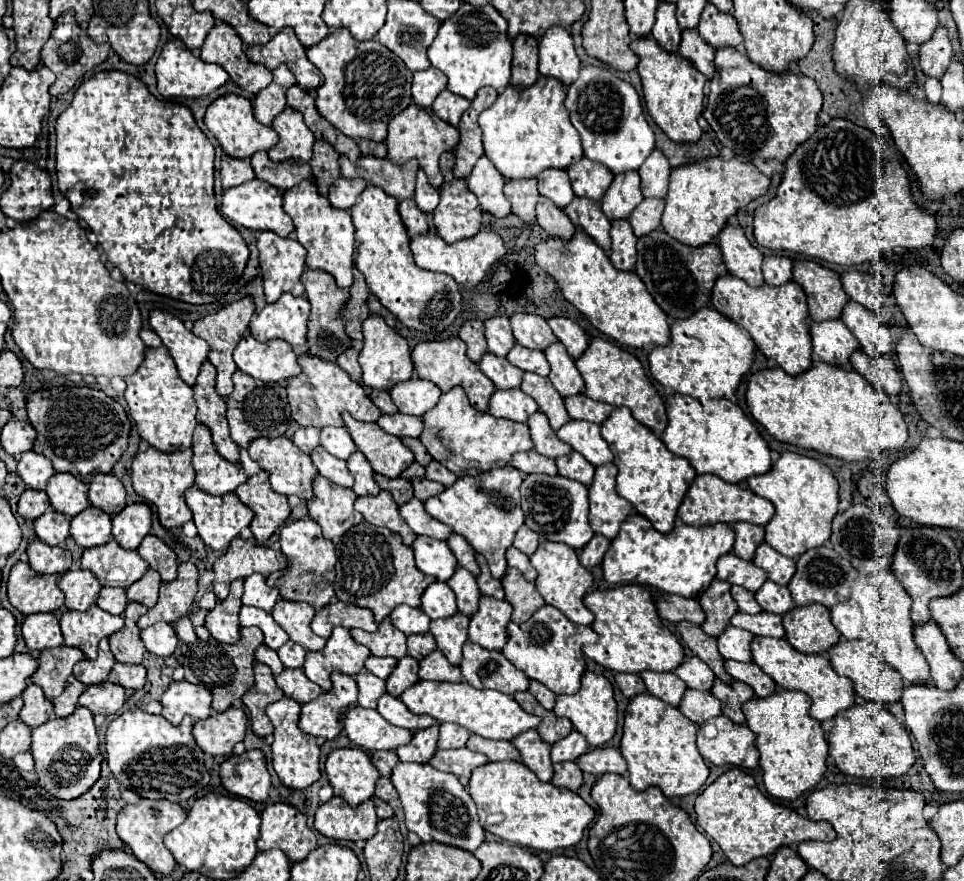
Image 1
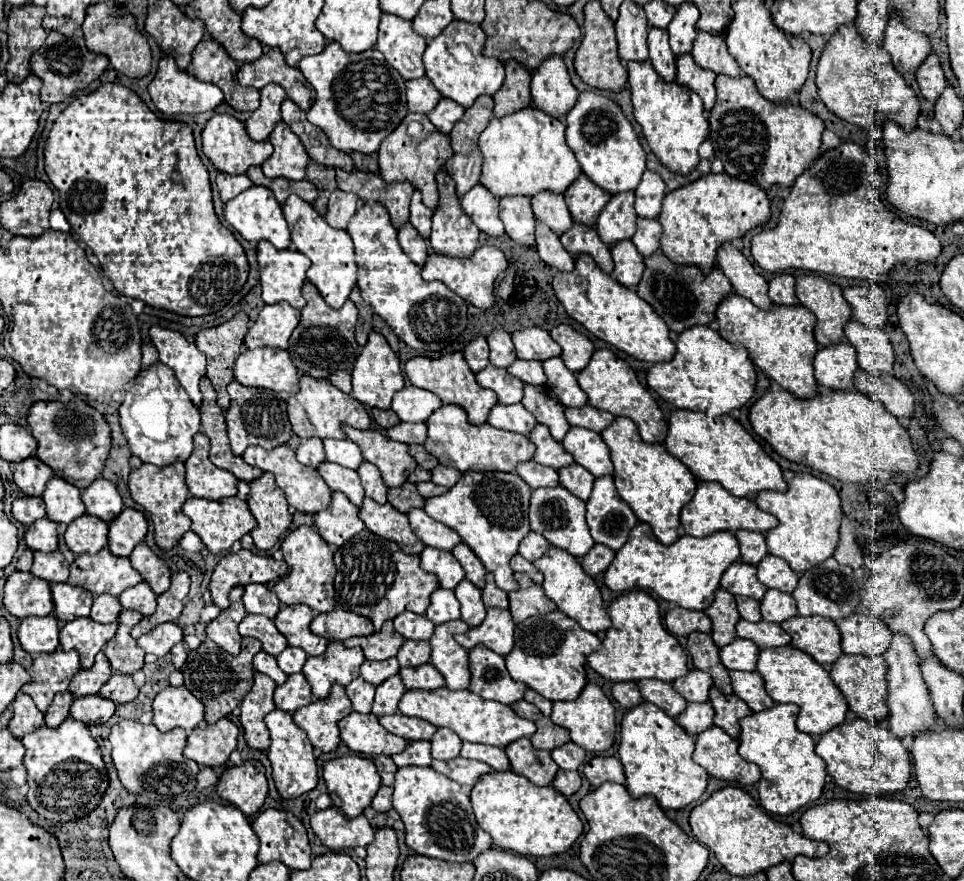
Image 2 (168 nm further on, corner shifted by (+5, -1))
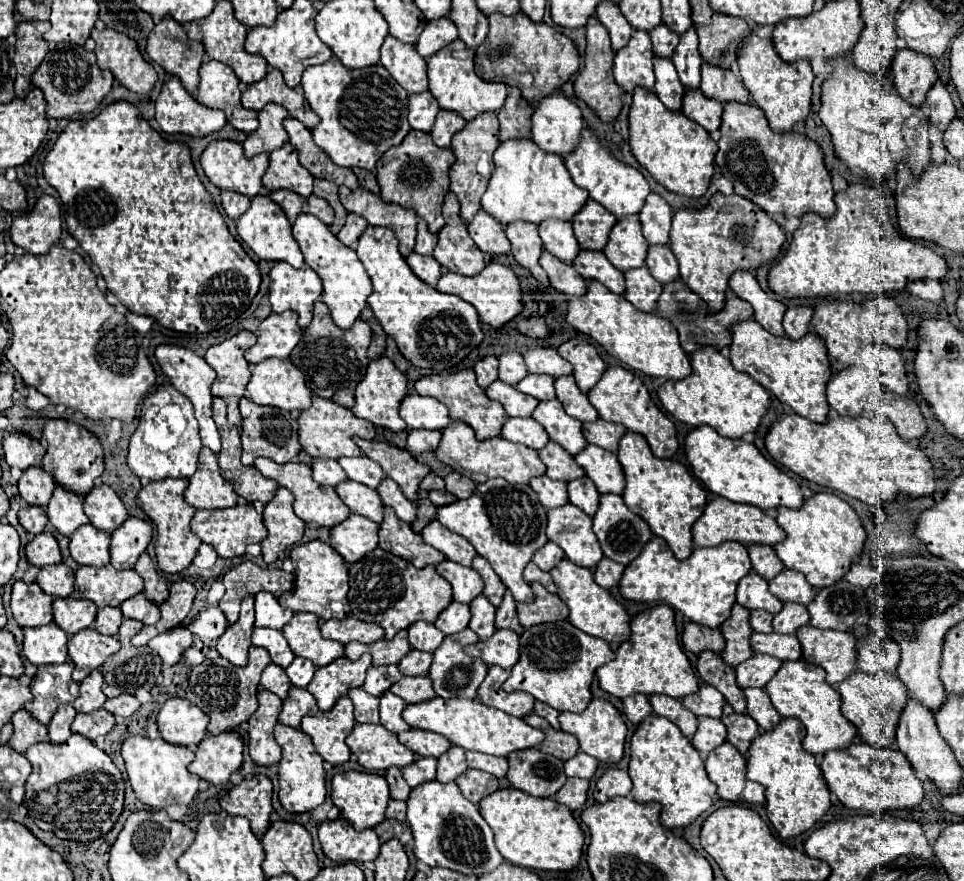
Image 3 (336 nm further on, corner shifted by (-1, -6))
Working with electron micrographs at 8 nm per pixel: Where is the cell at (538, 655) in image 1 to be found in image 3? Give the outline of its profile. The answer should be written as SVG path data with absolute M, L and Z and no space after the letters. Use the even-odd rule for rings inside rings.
M569 620L531 626L521 634L521 658L511 668L511 676L505 682L505 692L529 692L537 700L563 712L583 712L591 702L591 680L599 666L613 660L613 650L603 638L593 638Z

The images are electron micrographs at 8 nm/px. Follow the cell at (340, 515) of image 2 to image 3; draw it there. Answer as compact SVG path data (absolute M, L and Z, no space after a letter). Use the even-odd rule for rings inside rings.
M351 512L347 520L333 526L329 544L347 560L359 560L365 552L371 552L377 546L379 524L363 518L361 514Z

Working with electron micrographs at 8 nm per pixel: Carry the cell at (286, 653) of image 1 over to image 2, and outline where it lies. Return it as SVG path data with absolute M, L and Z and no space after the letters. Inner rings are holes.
M287 647L279 657L277 657L277 663L279 667L287 673L287 675L293 675L293 673L301 673L303 665L305 665L305 651L299 649L299 647Z

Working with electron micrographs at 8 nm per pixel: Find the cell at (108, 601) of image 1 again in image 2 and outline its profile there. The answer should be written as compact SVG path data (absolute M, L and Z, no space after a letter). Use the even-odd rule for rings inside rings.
M97 595L93 599L93 609L91 609L91 619L97 623L113 623L117 621L121 613L121 605L117 601L117 597L113 595Z

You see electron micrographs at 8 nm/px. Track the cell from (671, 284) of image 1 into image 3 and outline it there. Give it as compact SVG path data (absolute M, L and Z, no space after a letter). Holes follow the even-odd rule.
M677 278L677 280L667 282L663 286L663 292L661 292L659 300L657 300L657 314L663 316L663 318L667 318L677 328L683 350L687 354L691 354L693 350L697 350L701 346L717 346L719 350L725 348L725 346L729 346L731 344L729 328L733 326L733 322L741 322L745 318L751 318L753 316L753 308L745 300L741 300L737 294L733 294L729 290L723 308L719 312L711 312L709 306L701 300L701 296L695 294L681 278Z

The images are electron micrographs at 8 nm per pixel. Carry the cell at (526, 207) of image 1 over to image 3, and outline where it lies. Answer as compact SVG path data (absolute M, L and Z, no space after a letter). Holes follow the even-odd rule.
M517 220L517 222L511 222L509 226L505 226L505 234L511 242L511 254L515 256L515 260L521 266L525 266L539 282L543 282L547 286L549 284L547 274L539 264L543 242L537 234L537 224Z

